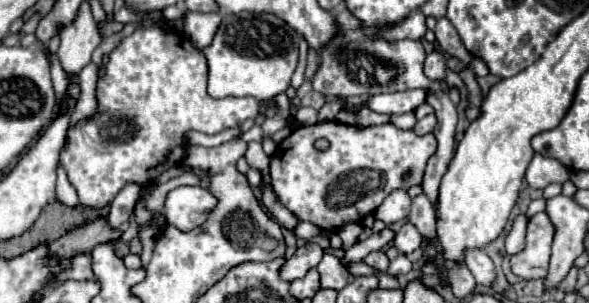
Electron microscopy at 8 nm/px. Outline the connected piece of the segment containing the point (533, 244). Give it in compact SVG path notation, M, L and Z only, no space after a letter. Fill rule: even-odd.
M540 212L530 218L526 248L514 256L510 256L512 272L524 280L544 278L550 262L550 248L554 240L556 228L550 222L546 212Z

